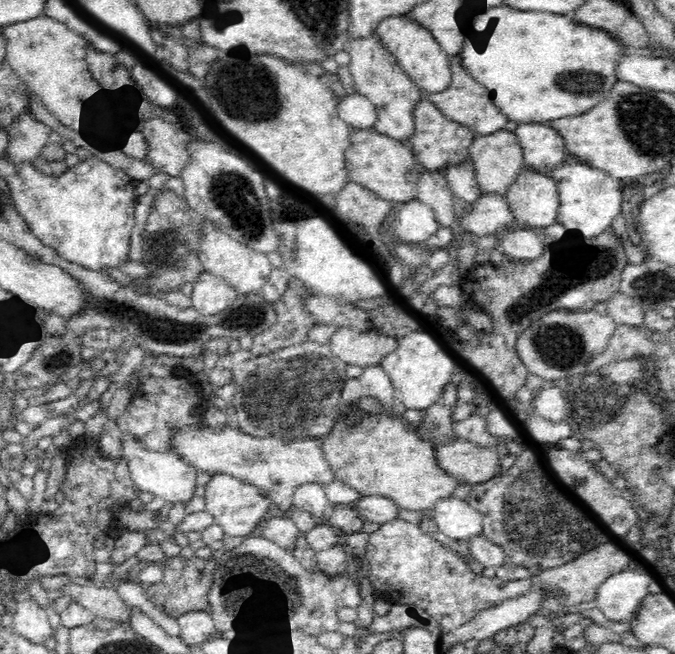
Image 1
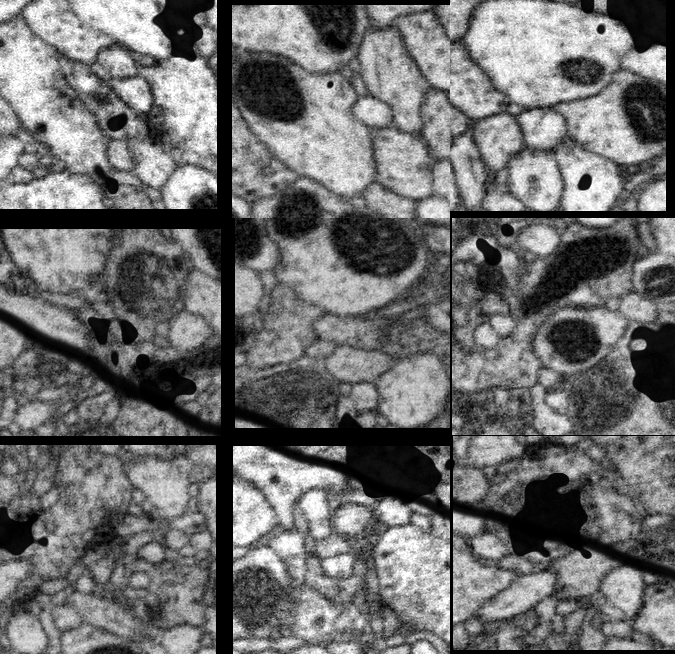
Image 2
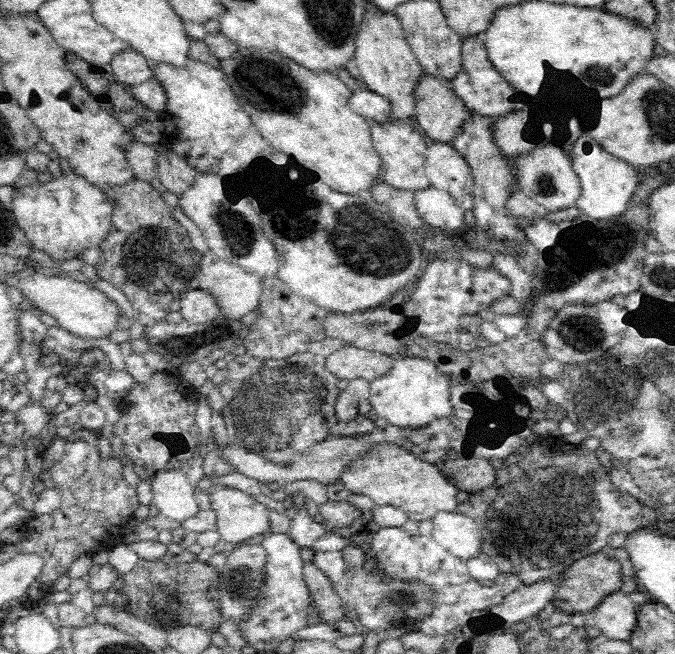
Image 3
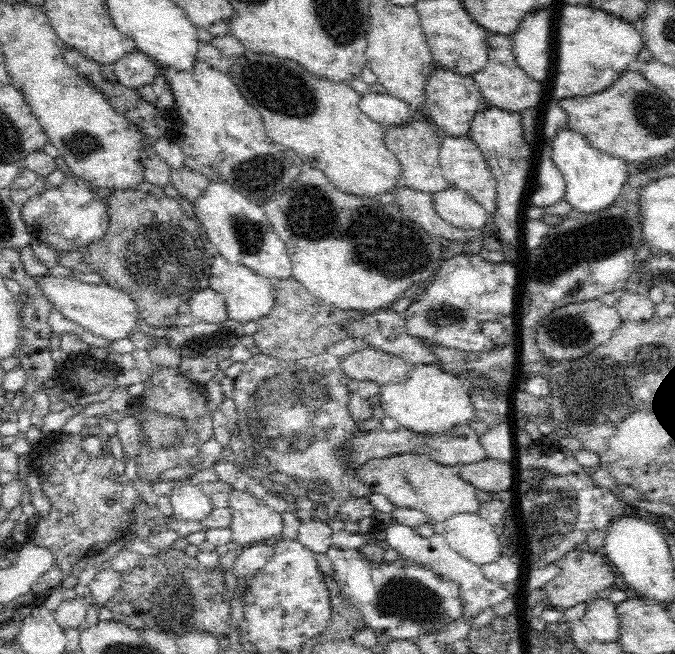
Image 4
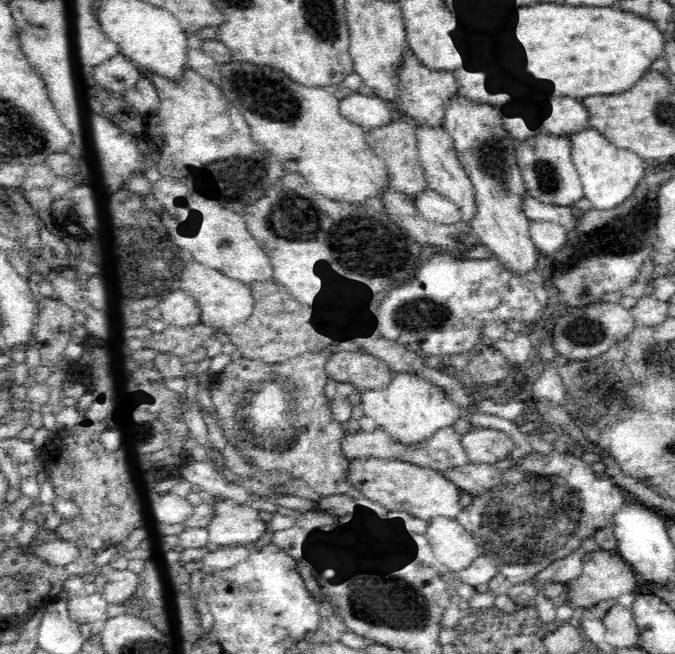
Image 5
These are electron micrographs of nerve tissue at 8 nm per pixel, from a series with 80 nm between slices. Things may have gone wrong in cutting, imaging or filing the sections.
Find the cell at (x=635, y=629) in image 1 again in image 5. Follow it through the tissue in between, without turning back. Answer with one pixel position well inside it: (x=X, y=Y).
(x=662, y=634)

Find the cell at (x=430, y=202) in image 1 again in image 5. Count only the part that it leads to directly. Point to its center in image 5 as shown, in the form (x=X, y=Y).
(x=437, y=154)

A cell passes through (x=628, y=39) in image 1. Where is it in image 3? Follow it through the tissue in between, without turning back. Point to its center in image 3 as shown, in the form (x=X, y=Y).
(x=632, y=4)

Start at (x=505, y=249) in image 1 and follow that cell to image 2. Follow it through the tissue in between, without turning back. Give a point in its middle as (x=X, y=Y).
(x=542, y=240)

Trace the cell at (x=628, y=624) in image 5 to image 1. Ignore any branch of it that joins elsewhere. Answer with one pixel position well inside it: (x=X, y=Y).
(x=619, y=597)

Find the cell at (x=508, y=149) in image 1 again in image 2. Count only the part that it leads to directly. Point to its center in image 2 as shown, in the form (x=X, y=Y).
(x=499, y=137)

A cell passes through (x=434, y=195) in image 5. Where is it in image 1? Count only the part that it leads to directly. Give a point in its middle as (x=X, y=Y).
(x=414, y=224)

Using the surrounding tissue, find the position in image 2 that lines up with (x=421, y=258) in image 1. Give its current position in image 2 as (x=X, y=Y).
(x=440, y=242)

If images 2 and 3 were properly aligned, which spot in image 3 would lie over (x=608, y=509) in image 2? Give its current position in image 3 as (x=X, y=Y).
(x=612, y=498)

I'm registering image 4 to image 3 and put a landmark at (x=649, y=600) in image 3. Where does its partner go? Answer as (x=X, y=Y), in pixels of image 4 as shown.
(x=632, y=599)

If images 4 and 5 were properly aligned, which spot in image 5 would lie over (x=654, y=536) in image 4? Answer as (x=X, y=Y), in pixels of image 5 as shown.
(x=665, y=538)

